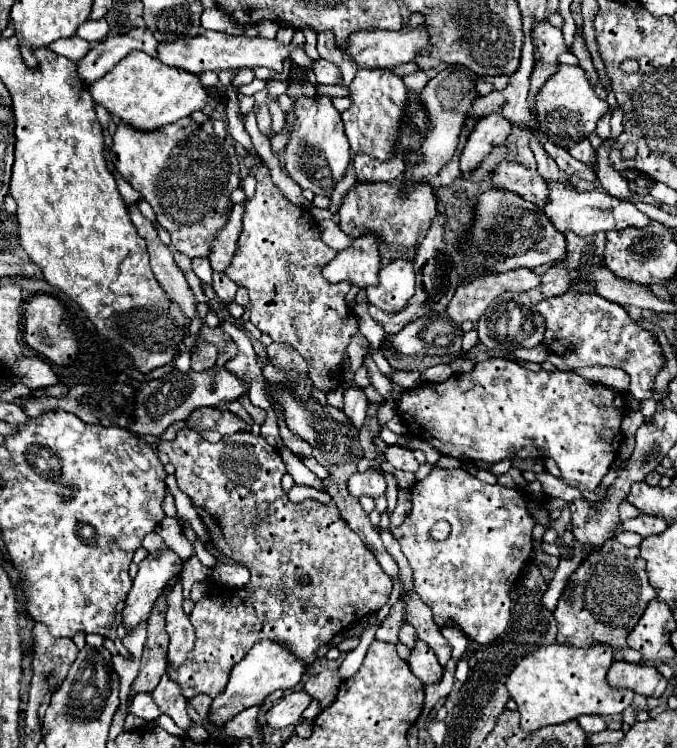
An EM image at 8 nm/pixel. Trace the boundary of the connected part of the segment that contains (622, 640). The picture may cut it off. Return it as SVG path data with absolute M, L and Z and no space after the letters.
M616 539L612 543L604 543L596 555L588 555L584 563L574 571L572 583L576 585L576 593L570 601L560 599L554 611L558 623L558 643L592 647L592 645L610 645L614 649L616 661L640 663L642 655L628 647L626 637L636 627L650 599L656 597L654 587L646 577L646 563L640 557L638 547L624 547Z

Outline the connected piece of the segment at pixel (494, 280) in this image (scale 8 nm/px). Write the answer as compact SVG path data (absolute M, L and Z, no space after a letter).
M522 267L506 273L492 273L484 277L474 277L466 285L460 285L448 303L448 315L454 323L462 325L464 321L478 321L486 307L504 291L528 291L540 283L540 277Z

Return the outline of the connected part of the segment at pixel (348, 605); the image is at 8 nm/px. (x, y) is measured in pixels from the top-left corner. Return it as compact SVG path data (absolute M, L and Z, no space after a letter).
M180 429L178 435L176 435L176 439L174 441L168 441L168 443L160 443L158 445L158 451L166 453L170 457L170 463L176 467L176 473L174 475L178 479L178 487L180 487L182 493L186 493L190 497L192 507L200 515L200 519L202 519L202 523L204 523L204 527L208 531L208 537L210 537L212 545L216 547L218 555L222 557L222 561L224 563L238 563L238 565L242 565L242 567L246 567L250 571L250 583L248 585L244 585L240 589L220 589L220 595L216 595L216 597L210 597L208 595L204 601L198 601L194 605L194 611L190 613L190 621L192 621L194 631L196 631L196 643L194 643L192 651L188 653L188 659L180 667L176 667L176 669L170 669L168 667L169 670L167 670L168 677L180 685L182 695L186 699L192 699L194 695L200 695L200 693L204 693L204 695L208 695L212 699L218 697L226 689L226 685L228 685L232 667L238 661L242 661L246 657L246 653L252 649L252 645L258 643L260 639L272 639L272 641L278 641L278 643L286 643L286 647L298 659L302 659L308 665L312 665L316 661L316 655L314 653L316 653L316 649L320 645L332 641L340 631L344 631L352 623L360 621L362 617L380 611L386 605L388 595L392 591L392 583L390 583L392 579L382 571L382 567L378 565L378 561L372 555L372 551L368 551L368 547L362 543L362 539L348 527L348 523L340 517L340 511L336 509L336 505L332 501L328 505L324 505L324 503L314 501L314 499L306 499L302 503L292 503L288 499L288 495L286 495L286 491L282 489L282 483L280 483L282 481L282 475L284 475L282 457L280 457L278 449L272 447L264 437L254 437L250 431L240 431L240 433L234 433L234 435L224 435L218 443L208 443L194 429Z

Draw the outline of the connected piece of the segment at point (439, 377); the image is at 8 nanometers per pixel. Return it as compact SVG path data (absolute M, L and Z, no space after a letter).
M434 365L434 367L426 369L424 373L420 373L420 379L426 381L426 383L442 383L450 375L452 375L450 365Z

